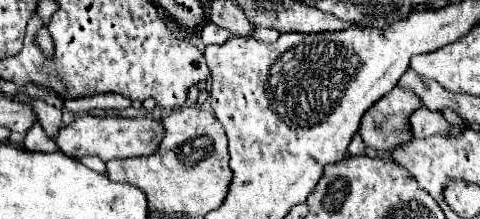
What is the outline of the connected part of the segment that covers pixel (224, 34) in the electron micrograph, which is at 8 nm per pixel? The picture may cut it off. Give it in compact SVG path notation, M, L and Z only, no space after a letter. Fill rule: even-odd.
M206 22L202 26L202 42L208 46L208 44L224 44L226 40L232 37L232 34L224 28L218 28L216 24L212 22Z

